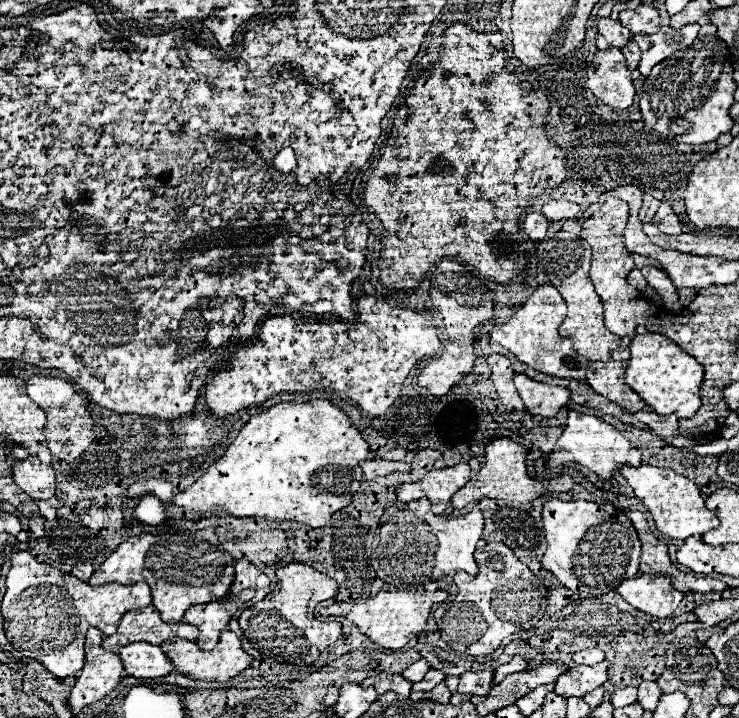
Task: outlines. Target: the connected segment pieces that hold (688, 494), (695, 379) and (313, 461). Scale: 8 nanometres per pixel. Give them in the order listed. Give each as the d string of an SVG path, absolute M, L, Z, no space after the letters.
M647 464L639 466L639 468L621 466L621 474L633 488L635 496L647 506L657 528L667 538L685 540L689 536L703 536L705 532L719 526L717 516L705 506L705 500L693 480L679 476L677 472L673 472L669 468L655 468L655 466L647 466Z
M639 330L631 342L631 358L625 376L629 388L633 388L645 404L657 414L675 414L677 418L691 418L699 406L699 386L703 380L703 366L673 340L663 334Z
M317 398L309 402L281 402L261 414L251 416L235 442L227 448L225 456L219 458L191 488L177 494L173 504L187 510L223 508L235 518L251 516L267 520L293 520L311 528L321 528L337 510L351 502L353 494L357 494L363 478L359 462L367 458L369 444L355 428L351 418L329 400Z

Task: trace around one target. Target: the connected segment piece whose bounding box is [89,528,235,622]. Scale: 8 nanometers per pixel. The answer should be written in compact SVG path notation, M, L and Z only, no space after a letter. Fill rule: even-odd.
M213 528L167 534L141 534L125 540L91 576L89 584L101 586L105 582L147 582L153 594L153 606L159 610L161 620L181 622L189 606L207 604L227 596L235 580L233 566L235 558L223 550Z

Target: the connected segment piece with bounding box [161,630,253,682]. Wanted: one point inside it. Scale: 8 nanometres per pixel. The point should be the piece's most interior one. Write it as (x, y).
(228, 659)

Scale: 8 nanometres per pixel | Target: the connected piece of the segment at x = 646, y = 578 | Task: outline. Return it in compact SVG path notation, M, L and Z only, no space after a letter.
M639 574L629 578L619 586L619 594L633 608L661 620L669 618L683 600L683 592L675 590L671 582L661 574Z

